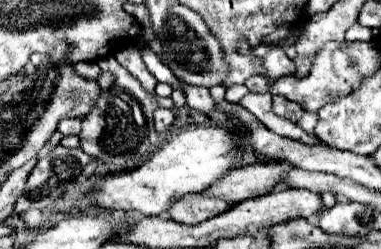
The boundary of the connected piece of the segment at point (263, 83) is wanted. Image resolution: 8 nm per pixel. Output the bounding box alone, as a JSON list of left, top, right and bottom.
[244,76,268,92]

